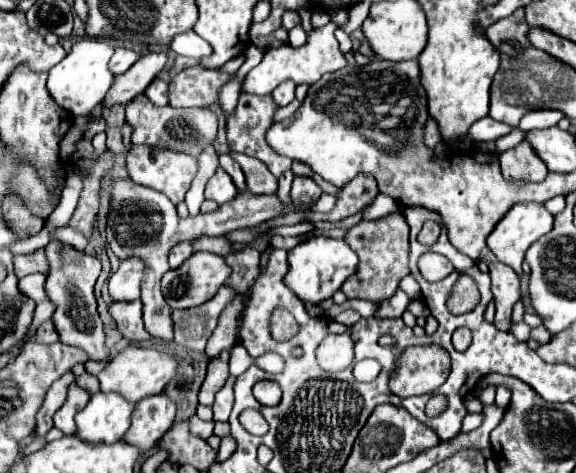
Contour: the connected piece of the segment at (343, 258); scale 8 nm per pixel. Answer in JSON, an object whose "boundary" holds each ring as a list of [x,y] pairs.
{"boundary":[[[312,236],[300,242],[294,250],[288,252],[290,270],[286,274],[286,286],[300,298],[312,304],[320,304],[322,300],[330,298],[340,286],[354,274],[358,268],[358,254],[344,242],[326,236]]]}

